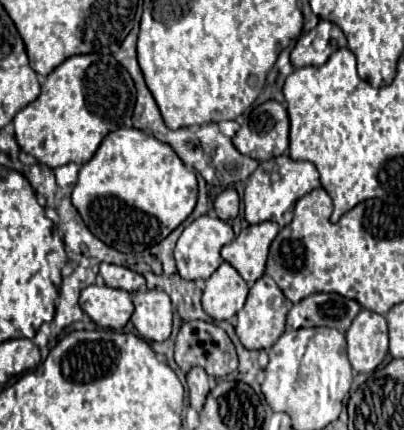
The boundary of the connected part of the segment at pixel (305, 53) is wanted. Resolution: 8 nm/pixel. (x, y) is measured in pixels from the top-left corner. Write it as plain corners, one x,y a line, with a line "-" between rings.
319,22
313,30
302,34
291,52
291,62
295,68
301,66
321,66
337,50
347,46
347,40
331,22

